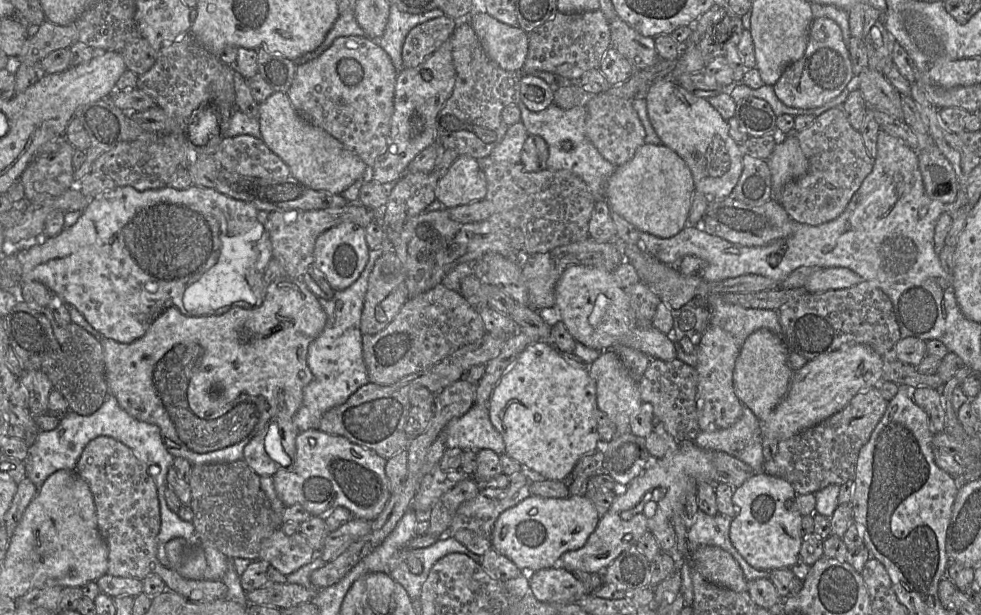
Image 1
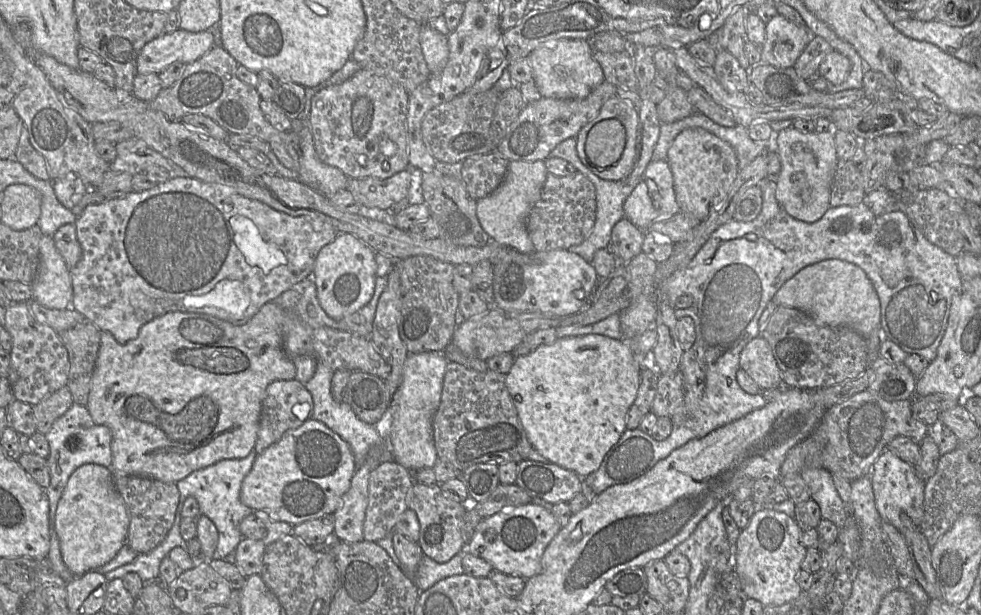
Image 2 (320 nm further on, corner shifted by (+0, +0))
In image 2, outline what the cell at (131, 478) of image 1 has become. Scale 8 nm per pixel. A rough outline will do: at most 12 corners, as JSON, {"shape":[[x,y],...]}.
{"shape":[[113,472],[129,515],[126,544],[148,553],[170,531],[175,483]]}

